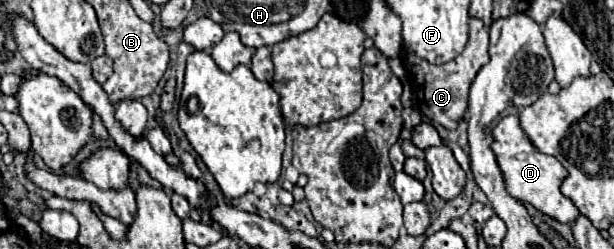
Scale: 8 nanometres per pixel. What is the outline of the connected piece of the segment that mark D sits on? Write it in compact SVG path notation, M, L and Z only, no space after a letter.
M506 115L500 119L500 123L492 129L490 133L492 137L492 151L496 155L498 167L504 175L504 183L506 183L506 191L516 197L518 201L530 203L534 205L538 211L542 211L544 215L554 217L560 223L572 223L578 217L578 209L576 205L562 195L560 185L564 181L564 177L568 175L568 171L564 169L564 165L550 155L540 153L528 139L528 135L522 131L520 121L516 115Z

